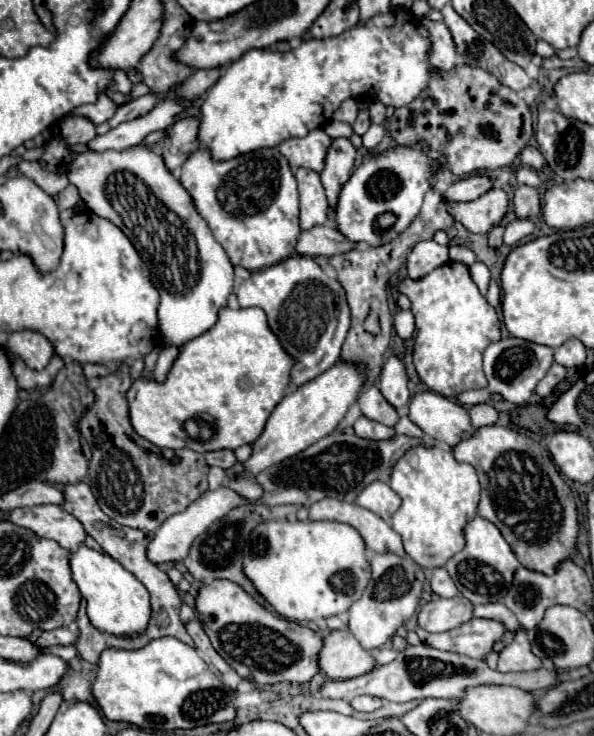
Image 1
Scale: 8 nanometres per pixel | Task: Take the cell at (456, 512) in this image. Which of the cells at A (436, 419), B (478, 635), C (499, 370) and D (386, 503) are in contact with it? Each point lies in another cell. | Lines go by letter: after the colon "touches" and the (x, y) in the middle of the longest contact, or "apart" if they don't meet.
A: touches (444, 444)
B: apart
C: apart
D: touches (400, 500)

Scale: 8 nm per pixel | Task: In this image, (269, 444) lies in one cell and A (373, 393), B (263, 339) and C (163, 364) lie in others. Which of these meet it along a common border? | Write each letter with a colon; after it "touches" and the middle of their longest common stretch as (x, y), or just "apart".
A: touches (360, 391)
B: touches (269, 416)
C: apart

